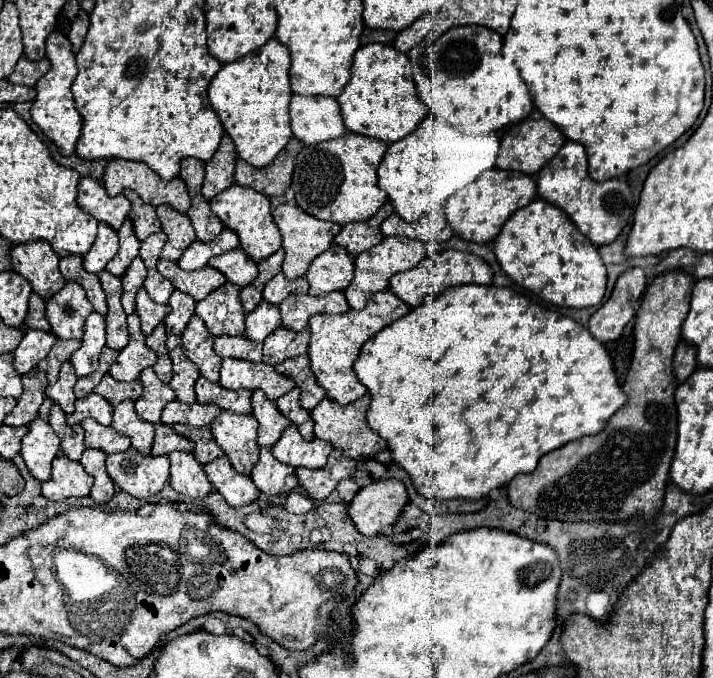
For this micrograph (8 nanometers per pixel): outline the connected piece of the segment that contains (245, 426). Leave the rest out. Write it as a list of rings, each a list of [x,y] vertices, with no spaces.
[[[221,411],[219,417],[209,425],[215,443],[229,457],[237,473],[249,475],[259,459],[257,445],[257,419],[251,415],[237,415]]]

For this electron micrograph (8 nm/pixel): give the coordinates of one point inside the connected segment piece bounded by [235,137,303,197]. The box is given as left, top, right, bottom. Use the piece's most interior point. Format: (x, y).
(272, 180)

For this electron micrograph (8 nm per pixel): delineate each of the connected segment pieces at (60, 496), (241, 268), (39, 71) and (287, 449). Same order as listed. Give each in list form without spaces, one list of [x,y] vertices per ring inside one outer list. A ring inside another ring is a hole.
[[[57,457],[53,461],[53,477],[43,483],[41,493],[51,501],[63,501],[67,497],[87,497],[93,485],[93,477],[85,473],[79,461]]]
[[[241,249],[211,257],[211,261],[207,265],[221,271],[229,283],[239,285],[239,287],[249,285],[257,277],[257,263],[251,261],[245,255],[245,251],[241,251]]]
[[[21,57],[13,69],[13,73],[9,75],[11,83],[19,83],[19,85],[29,85],[33,87],[45,73],[49,71],[49,61],[47,59],[39,59],[39,61],[31,61],[27,57]]]
[[[289,425],[281,439],[271,447],[271,453],[277,461],[291,465],[291,467],[305,467],[305,469],[321,469],[327,463],[327,455],[333,451],[329,441],[313,439],[303,441],[295,425]]]

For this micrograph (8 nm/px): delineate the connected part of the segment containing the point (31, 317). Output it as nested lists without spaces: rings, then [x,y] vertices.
[[[33,293],[31,299],[29,299],[29,313],[27,313],[25,325],[27,325],[29,329],[39,329],[39,331],[51,333],[49,321],[45,319],[45,301],[43,301],[37,293]]]

